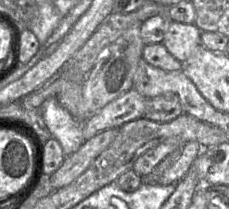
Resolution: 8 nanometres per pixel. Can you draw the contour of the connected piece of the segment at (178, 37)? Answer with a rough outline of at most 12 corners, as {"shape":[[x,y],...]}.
{"shape":[[169,20],[163,44],[180,62],[199,46],[193,23]]}

